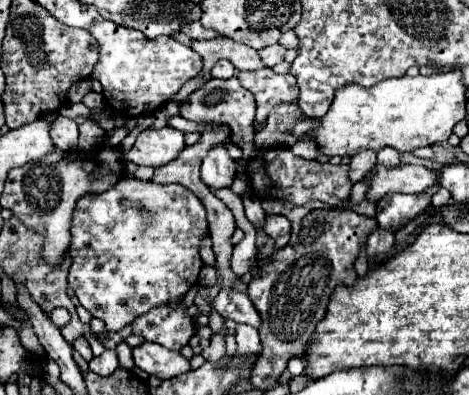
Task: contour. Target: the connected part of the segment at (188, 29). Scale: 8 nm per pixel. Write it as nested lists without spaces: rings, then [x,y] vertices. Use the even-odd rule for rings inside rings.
[[[191,22],[191,24],[185,24],[181,28],[181,32],[185,32],[191,40],[211,40],[211,38],[217,38],[219,34],[215,30],[207,30],[201,26],[201,22]]]

